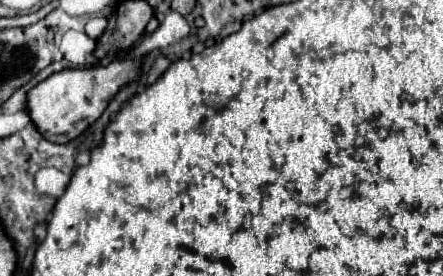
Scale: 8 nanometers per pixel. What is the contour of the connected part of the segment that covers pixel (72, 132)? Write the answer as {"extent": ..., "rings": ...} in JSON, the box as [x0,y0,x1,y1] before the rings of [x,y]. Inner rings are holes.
{"extent":[26,60,140,144],"rings":[[[114,60],[108,66],[94,66],[84,70],[62,70],[52,74],[28,92],[26,110],[36,130],[54,144],[68,144],[76,140],[90,124],[94,124],[120,86],[140,76],[140,60]]]}

